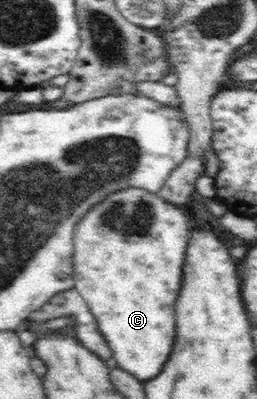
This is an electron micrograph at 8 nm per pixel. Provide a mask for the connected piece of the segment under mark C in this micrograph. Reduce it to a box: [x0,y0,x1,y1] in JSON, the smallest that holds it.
[72,186,188,382]

